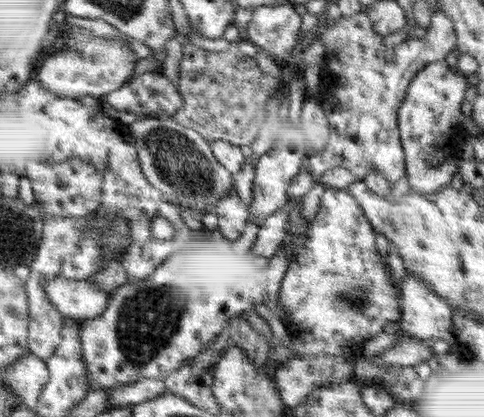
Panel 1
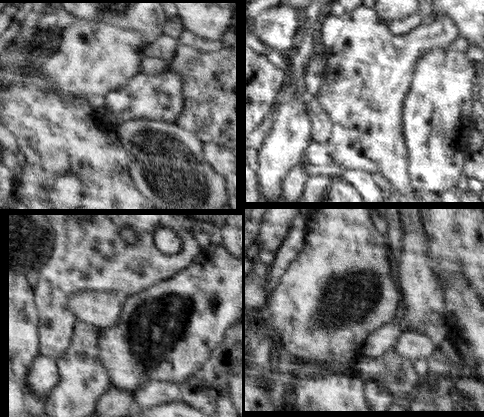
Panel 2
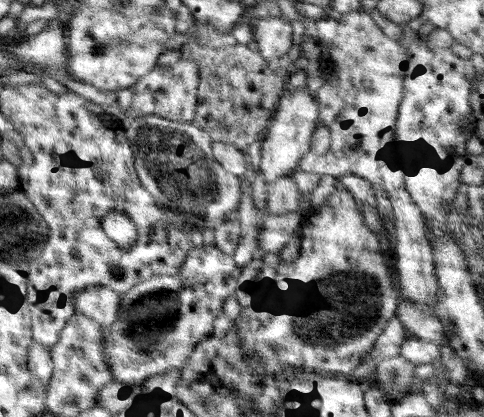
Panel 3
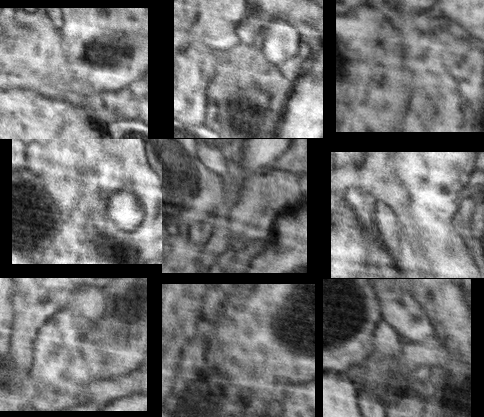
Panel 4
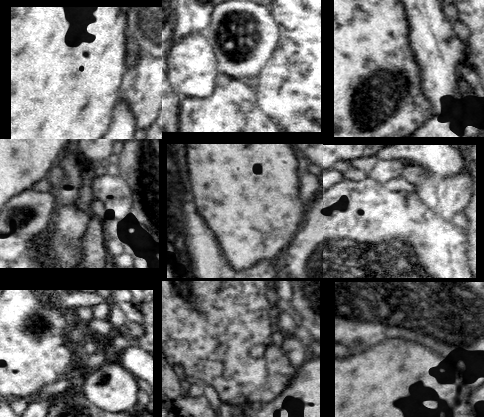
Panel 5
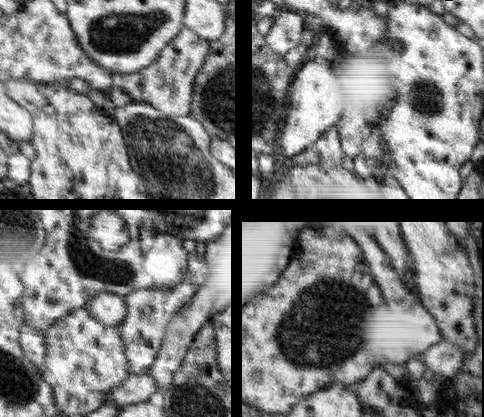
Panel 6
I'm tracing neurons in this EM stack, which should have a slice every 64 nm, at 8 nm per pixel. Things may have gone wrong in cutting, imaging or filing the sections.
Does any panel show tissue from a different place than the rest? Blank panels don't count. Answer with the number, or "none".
5

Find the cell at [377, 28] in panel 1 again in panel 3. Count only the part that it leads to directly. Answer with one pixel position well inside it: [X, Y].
[401, 8]

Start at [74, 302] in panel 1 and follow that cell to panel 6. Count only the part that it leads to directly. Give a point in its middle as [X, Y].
[109, 308]

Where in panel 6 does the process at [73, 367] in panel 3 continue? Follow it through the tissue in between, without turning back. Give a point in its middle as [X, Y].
[84, 359]

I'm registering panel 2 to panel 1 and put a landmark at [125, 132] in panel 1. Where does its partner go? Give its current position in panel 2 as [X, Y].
[117, 136]

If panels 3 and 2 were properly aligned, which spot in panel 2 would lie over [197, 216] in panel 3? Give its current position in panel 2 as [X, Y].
[206, 222]

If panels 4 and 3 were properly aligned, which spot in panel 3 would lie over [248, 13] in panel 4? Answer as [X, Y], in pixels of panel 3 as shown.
[243, 12]

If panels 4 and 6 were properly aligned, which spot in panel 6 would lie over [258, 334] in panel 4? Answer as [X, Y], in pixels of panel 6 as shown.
[267, 344]

